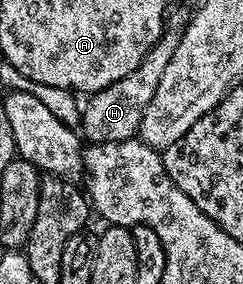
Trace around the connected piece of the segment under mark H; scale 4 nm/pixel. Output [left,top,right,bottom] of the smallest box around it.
[79,30,180,143]

